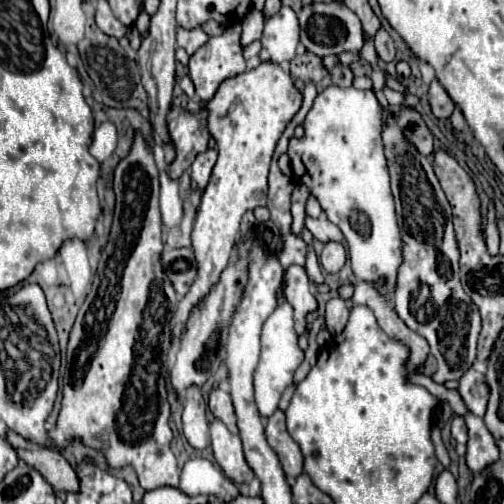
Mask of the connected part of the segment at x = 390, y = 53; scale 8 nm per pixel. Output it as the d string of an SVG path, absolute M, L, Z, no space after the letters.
M379 28L373 40L375 40L377 56L379 56L381 60L385 60L385 62L395 60L395 44L393 44L393 38L387 34L385 28Z

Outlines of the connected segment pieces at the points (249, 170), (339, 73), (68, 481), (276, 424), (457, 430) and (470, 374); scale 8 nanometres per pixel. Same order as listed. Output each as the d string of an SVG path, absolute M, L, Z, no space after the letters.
M261 62L255 70L247 70L225 80L217 94L207 102L209 132L215 142L219 142L219 158L203 192L191 236L199 272L193 286L179 302L179 310L171 320L171 328L175 328L177 322L185 322L193 306L199 304L199 300L219 280L219 274L231 258L241 216L247 210L265 206L267 174L275 146L299 108L301 92L295 88L291 76L273 62Z
M325 56L325 58L321 58L321 64L329 72L331 82L337 84L339 88L349 88L353 84L355 76L353 76L351 68L345 66L345 64L341 64L337 56Z
M7 432L9 444L17 450L19 458L25 460L29 466L37 468L43 478L61 492L77 492L79 480L75 468L61 456L59 450L45 448L41 444L33 444L31 440L25 440L23 436L15 432Z
M277 410L273 416L269 416L265 426L265 436L269 446L277 452L283 470L287 476L299 476L303 472L303 456L297 446L297 442L289 436L285 428L285 414L283 410Z
M455 416L453 424L451 424L451 436L455 438L457 444L467 442L467 426L465 426L465 420L461 416Z
M467 370L459 380L459 394L465 402L467 410L475 416L483 416L489 400L489 386L485 384L485 376L477 374L475 370Z

